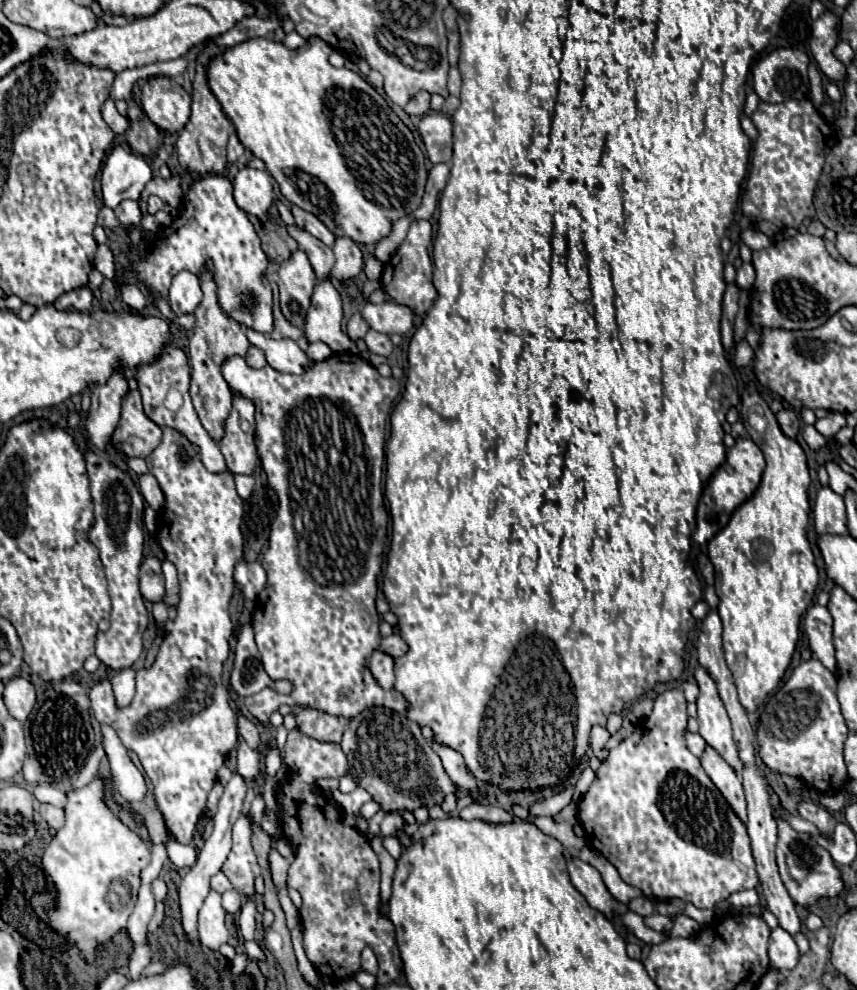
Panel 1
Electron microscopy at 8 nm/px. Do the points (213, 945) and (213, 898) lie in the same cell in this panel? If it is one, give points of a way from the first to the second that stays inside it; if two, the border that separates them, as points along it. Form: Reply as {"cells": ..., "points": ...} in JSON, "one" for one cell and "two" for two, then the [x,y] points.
{"cells":"one","points":[[210,922]]}

